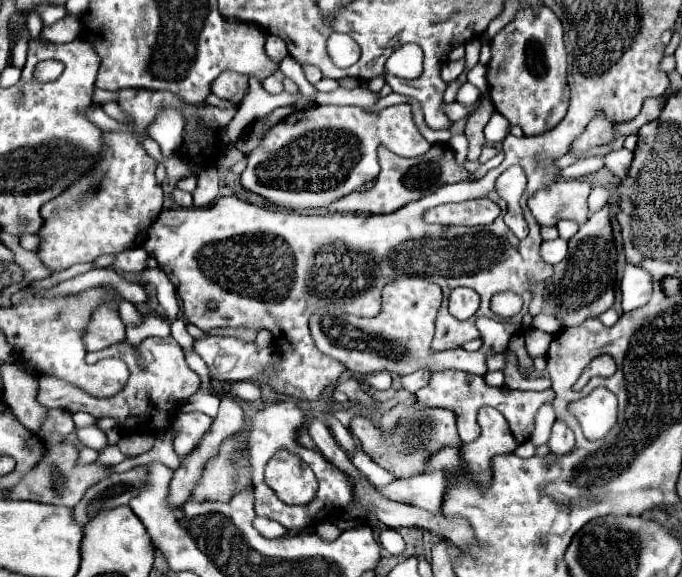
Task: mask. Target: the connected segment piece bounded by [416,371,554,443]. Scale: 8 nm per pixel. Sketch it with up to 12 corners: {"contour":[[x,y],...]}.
{"contour":[[440,371],[416,397],[454,411],[462,443],[479,437],[480,407],[498,409],[516,443],[554,391],[488,387],[480,375]]}

